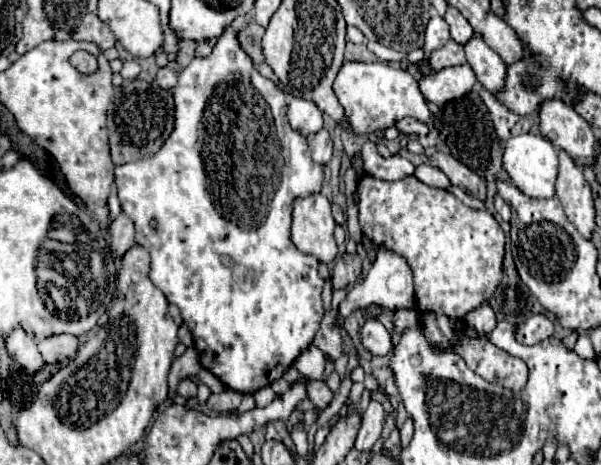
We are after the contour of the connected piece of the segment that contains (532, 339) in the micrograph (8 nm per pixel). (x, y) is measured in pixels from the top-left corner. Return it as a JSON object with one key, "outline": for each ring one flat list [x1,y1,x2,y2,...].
{"outline":[[536,314,518,326,516,336,518,340,522,340,522,344,536,344,548,338,552,332,554,332,554,322,544,314]]}

